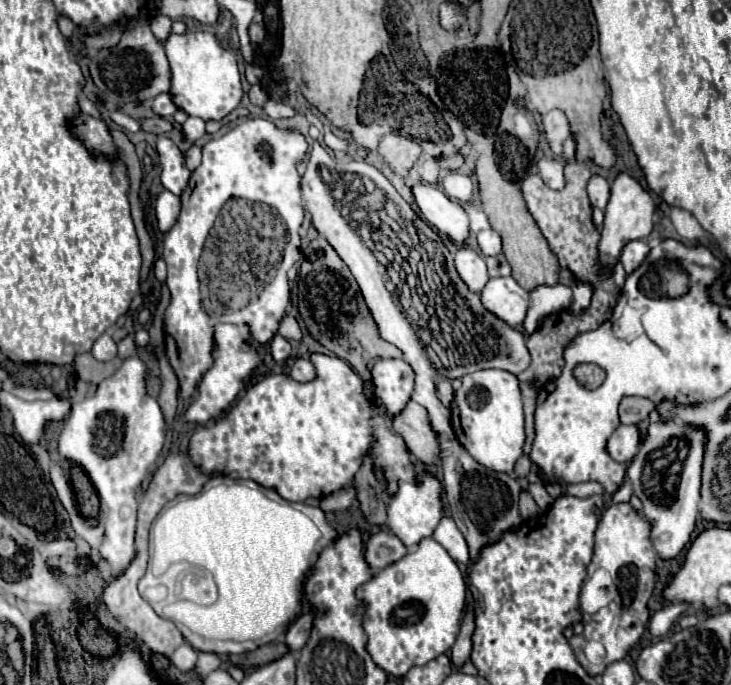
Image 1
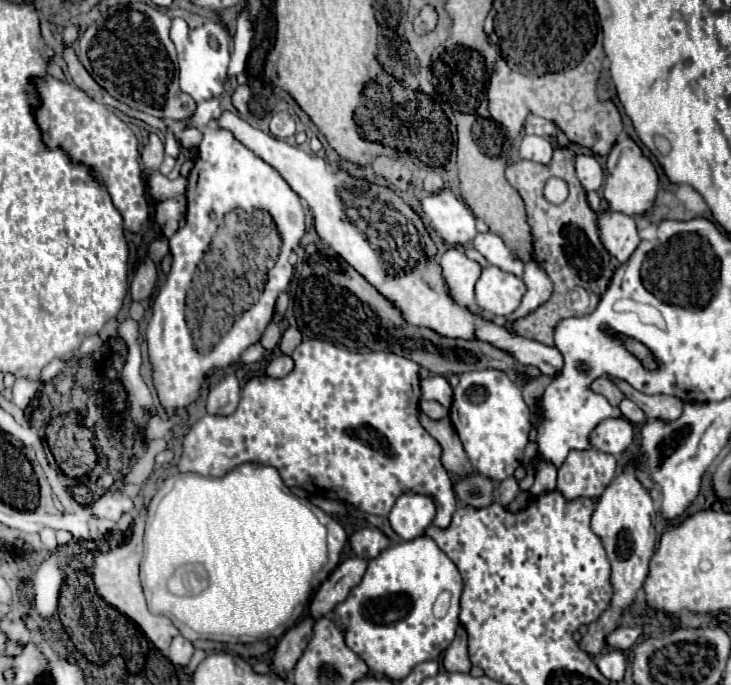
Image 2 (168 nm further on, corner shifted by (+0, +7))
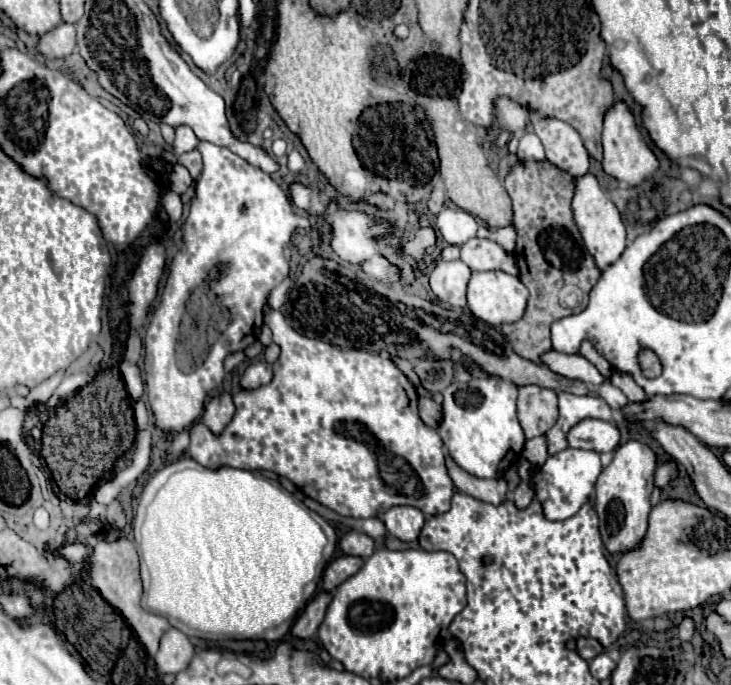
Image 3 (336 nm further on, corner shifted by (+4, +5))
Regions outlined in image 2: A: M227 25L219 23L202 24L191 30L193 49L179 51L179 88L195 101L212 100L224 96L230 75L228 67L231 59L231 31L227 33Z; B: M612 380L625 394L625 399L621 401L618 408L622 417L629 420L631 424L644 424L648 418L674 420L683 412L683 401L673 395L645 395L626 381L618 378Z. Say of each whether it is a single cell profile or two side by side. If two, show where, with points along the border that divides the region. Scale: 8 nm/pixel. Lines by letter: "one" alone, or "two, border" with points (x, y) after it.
A: one
B: two, border (625, 398), (627, 397), (632, 400), (647, 418)

